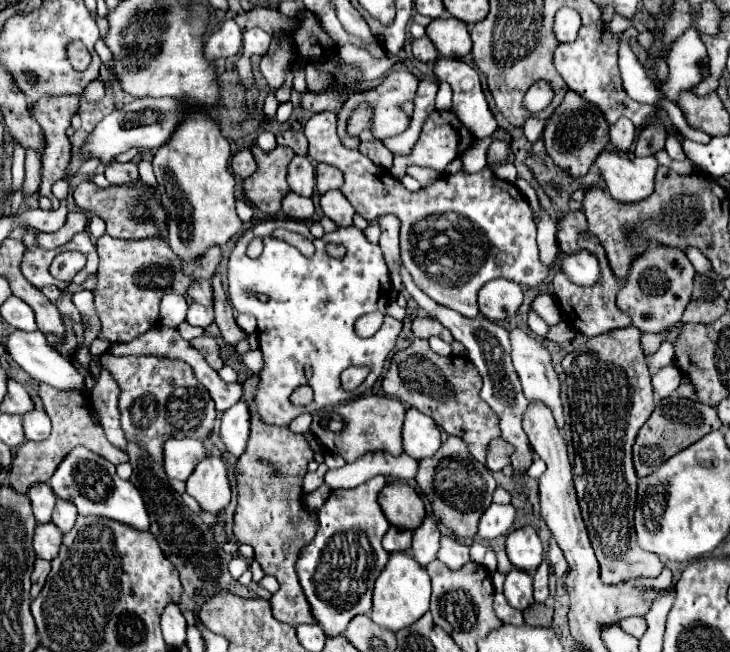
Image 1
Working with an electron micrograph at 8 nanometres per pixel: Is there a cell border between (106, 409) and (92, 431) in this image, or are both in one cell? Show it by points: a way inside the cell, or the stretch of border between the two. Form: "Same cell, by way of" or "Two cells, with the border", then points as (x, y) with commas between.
Two cells, with the border (96, 418), (97, 421), (99, 421), (99, 423), (102, 425), (106, 438), (116, 448), (119, 448), (120, 450), (127, 452)

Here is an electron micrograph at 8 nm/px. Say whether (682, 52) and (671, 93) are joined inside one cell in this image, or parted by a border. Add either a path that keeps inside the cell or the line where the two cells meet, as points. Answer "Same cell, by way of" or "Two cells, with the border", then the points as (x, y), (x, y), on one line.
Same cell, by way of (680, 73)

